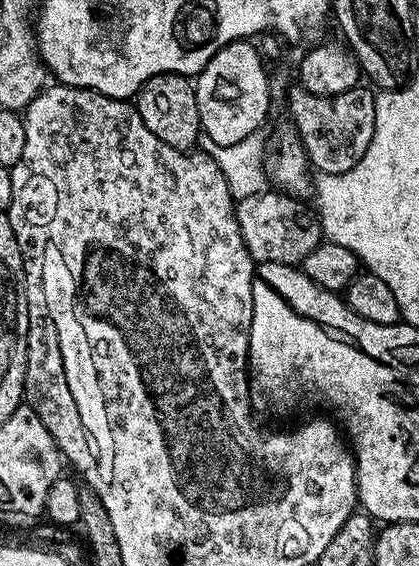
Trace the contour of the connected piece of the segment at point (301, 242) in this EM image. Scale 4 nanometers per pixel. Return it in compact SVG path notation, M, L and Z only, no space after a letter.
M264 191L254 193L248 197L239 197L235 206L235 218L243 236L245 247L249 251L252 261L262 263L272 261L282 265L298 266L321 243L321 226L314 212L307 213L307 209L293 197L278 191Z

